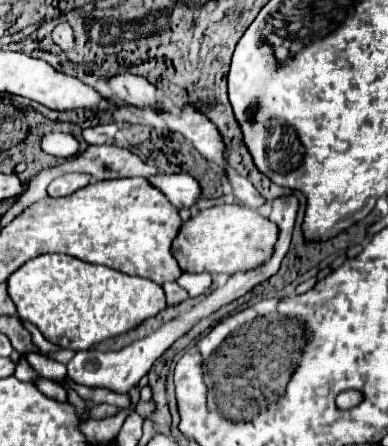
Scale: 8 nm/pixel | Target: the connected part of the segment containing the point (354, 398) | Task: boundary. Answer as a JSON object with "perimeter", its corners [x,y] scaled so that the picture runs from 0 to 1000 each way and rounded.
{"perimeter":[[[887,877],[887,881],[876,881],[866,890],[866,913],[871,917],[902,917],[907,908],[918,908],[928,899],[933,899],[933,886],[928,881],[918,881],[918,877]]]}

